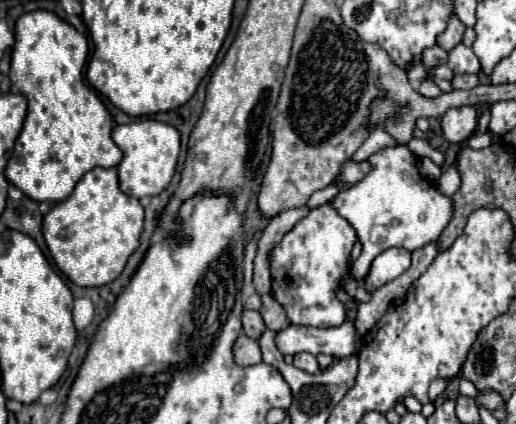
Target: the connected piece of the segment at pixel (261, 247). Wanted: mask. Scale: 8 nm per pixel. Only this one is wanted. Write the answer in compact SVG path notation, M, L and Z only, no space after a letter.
M300 206L294 210L284 210L282 214L274 216L268 226L262 230L262 238L258 242L258 254L254 260L254 266L258 268L258 286L264 284L270 278L270 270L268 270L268 252L282 240L282 236L298 222L302 220L306 214L310 212L308 206Z

